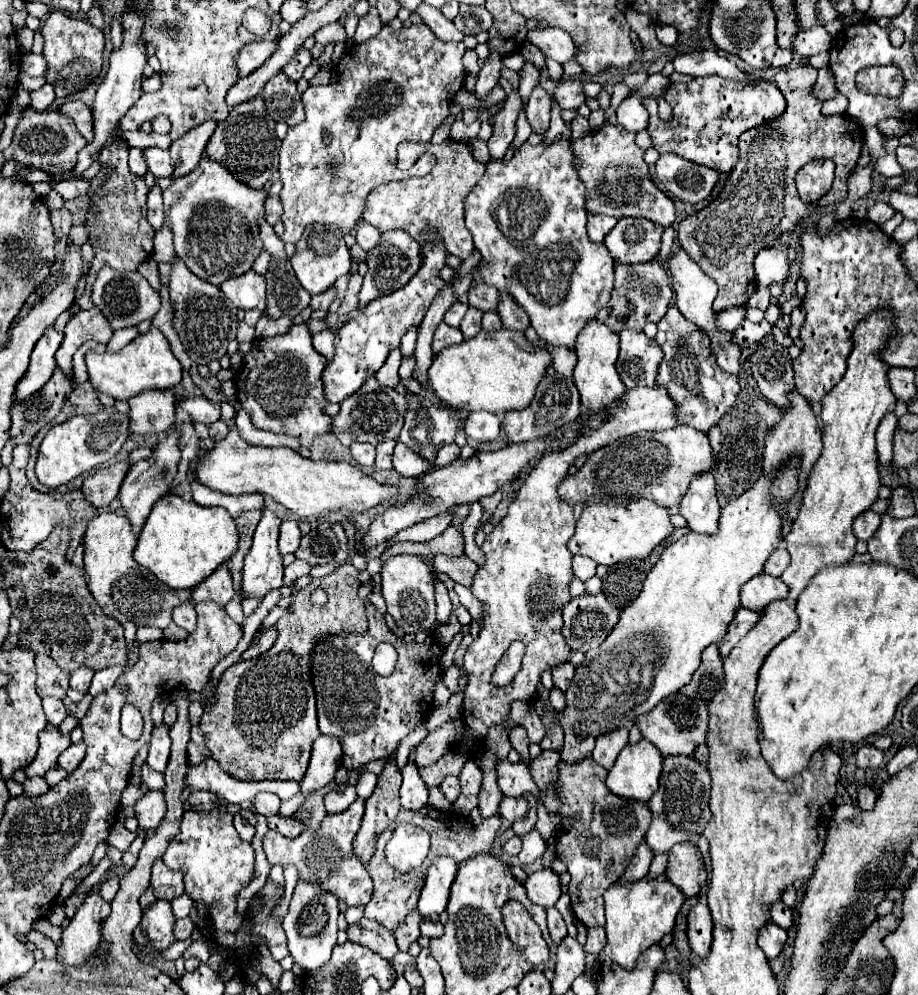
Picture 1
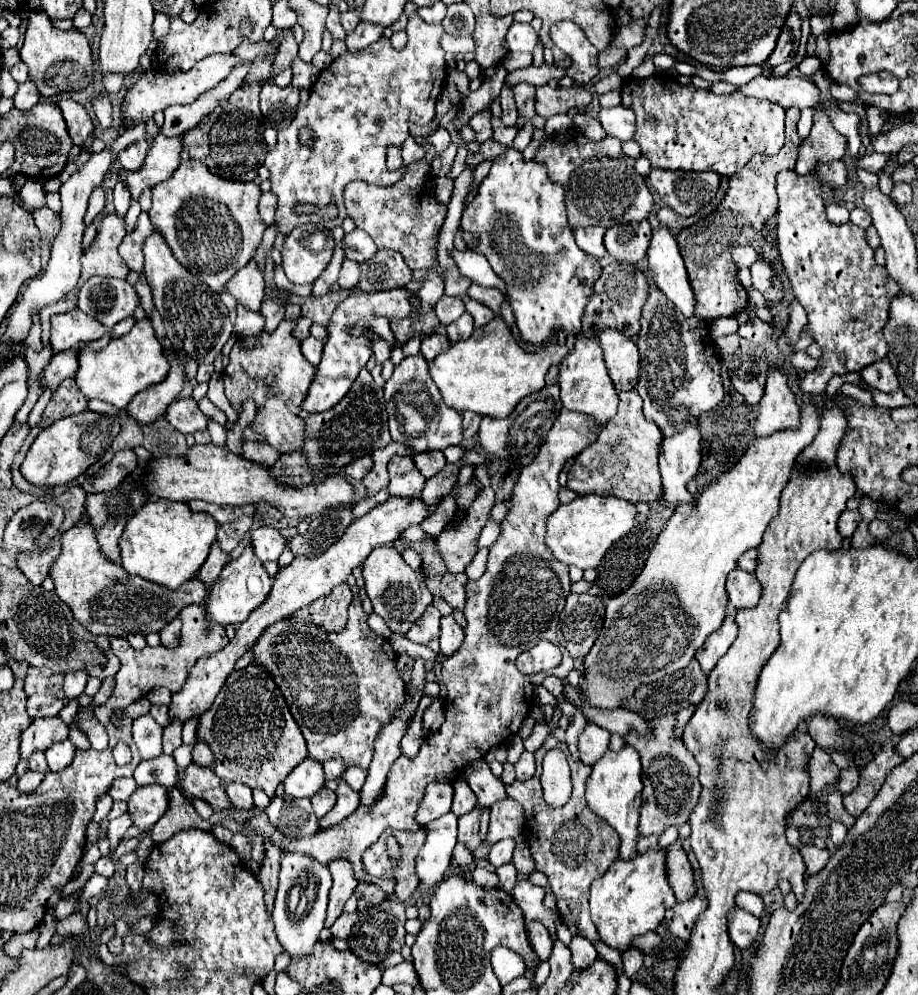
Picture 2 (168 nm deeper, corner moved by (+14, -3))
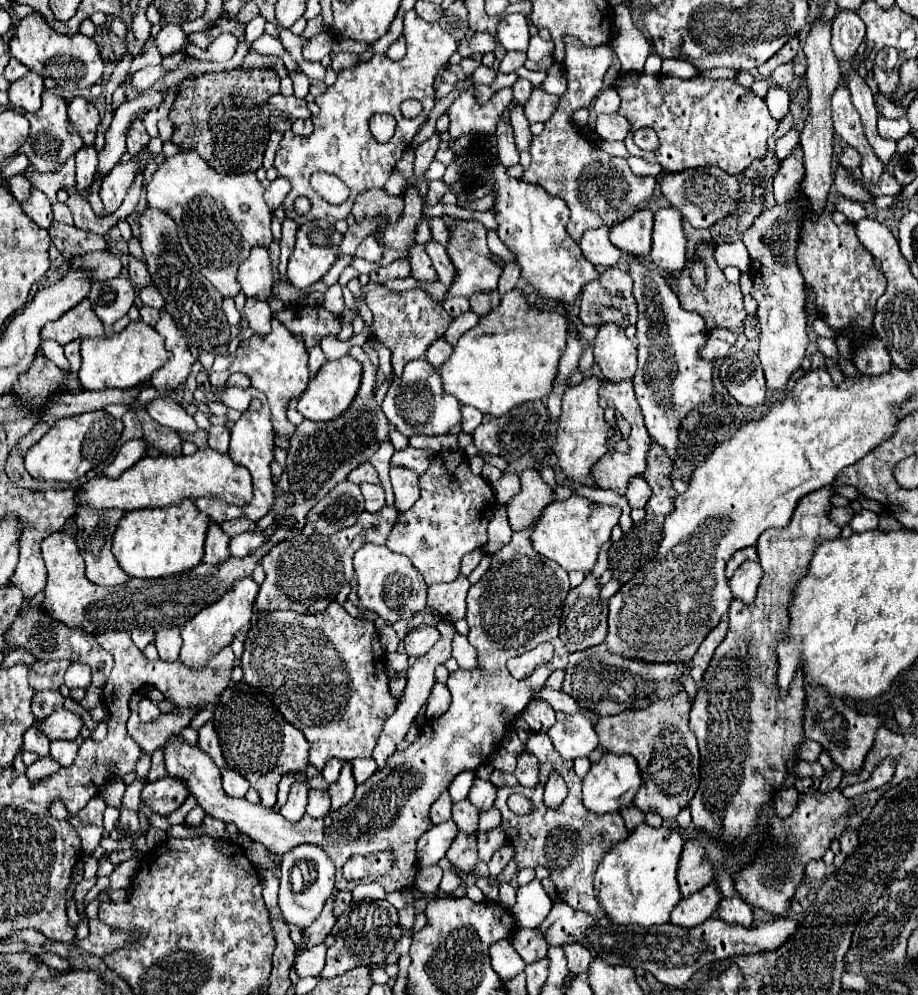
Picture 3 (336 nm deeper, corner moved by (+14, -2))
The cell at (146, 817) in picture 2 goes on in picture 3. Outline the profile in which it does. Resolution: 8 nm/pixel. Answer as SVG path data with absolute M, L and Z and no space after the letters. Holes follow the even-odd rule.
M164 776L156 782L146 782L142 790L142 802L152 808L152 812L168 816L182 806L188 794L190 792L186 790L186 786L182 786L182 782L178 782L178 778Z

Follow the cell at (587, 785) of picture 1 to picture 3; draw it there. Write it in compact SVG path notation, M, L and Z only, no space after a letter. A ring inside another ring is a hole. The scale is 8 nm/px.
M532 734L528 738L528 750L539 760L539 775L542 775L542 782L548 780L550 772L560 774L568 786L568 796L556 810L552 810L542 802L542 784L536 788L516 786L516 788L500 788L498 790L494 806L502 812L502 830L514 848L514 860L516 860L518 868L536 868L537 866L548 868L552 872L552 882L556 884L560 898L568 906L572 906L574 910L590 912L594 918L602 918L604 910L594 896L594 878L592 876L596 874L598 864L602 862L604 854L614 846L614 842L620 842L622 838L628 836L622 816L618 812L614 816L610 816L610 814L600 816L600 814L586 810L586 806L582 804L582 798L580 798L580 782L582 780L574 774L572 760L564 760L554 750L554 746L546 734ZM512 792L524 794L526 798L532 800L534 810L528 816L516 816L508 810L506 798Z

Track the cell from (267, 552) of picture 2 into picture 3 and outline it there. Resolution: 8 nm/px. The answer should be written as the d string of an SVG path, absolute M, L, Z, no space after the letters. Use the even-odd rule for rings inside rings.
M242 532L234 538L230 538L230 556L234 558L244 558L246 554L252 554L264 544L266 536L262 532Z

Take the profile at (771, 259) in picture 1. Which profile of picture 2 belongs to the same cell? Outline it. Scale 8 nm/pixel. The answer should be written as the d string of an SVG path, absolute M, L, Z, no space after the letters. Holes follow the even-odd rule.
M734 247L732 249L732 261L742 269L742 267L752 267L758 261L758 253L754 247Z

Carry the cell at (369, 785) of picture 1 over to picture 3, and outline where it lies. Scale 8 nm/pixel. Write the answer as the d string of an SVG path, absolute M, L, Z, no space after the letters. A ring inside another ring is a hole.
M354 758L352 766L354 766L354 778L356 778L358 784L366 782L378 768L372 758Z

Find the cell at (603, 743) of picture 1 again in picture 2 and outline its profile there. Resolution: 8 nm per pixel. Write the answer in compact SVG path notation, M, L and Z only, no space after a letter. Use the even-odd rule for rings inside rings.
M588 723L578 741L578 753L582 763L594 765L608 751L608 743L610 743L610 733L594 723Z

